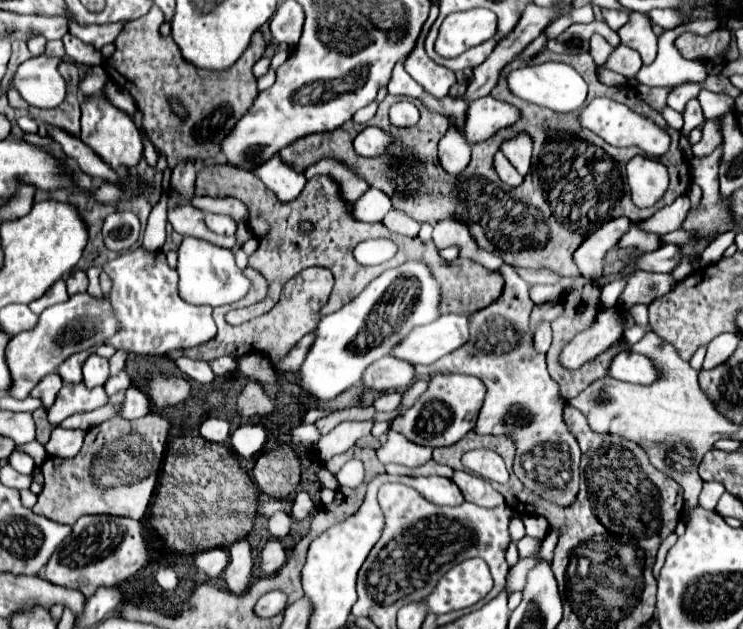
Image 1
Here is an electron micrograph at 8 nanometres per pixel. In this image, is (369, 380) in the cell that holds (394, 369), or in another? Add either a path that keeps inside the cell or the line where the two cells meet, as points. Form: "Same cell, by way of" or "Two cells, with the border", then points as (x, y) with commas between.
Same cell, by way of (378, 372)

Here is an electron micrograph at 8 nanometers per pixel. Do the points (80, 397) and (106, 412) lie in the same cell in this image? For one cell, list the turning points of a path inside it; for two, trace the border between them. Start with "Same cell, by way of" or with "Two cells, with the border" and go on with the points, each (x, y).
Two cells, with the border (60, 425), (60, 422), (63, 422), (68, 416), (76, 412), (89, 412), (90, 410), (107, 405)

